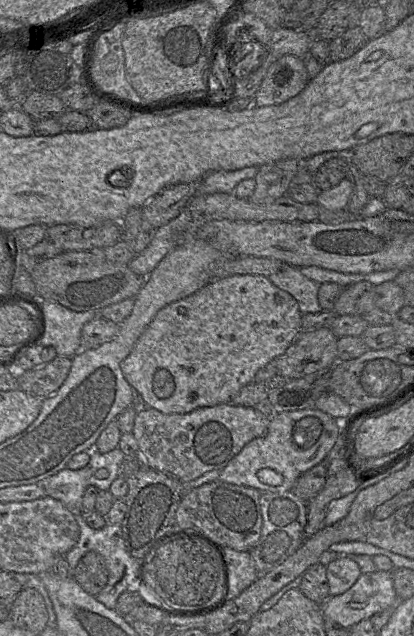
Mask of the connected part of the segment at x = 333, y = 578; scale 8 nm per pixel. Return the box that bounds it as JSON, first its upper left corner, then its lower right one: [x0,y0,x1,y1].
[326,555,360,596]

